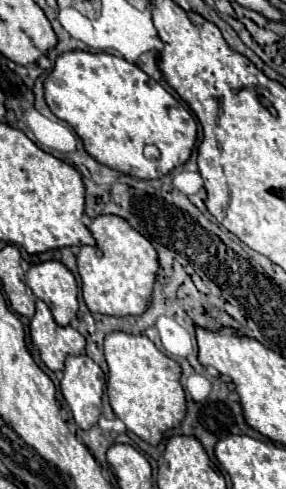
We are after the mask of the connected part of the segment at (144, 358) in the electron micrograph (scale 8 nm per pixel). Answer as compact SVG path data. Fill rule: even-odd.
M108 333L104 339L104 357L108 363L108 383L106 383L106 391L108 391L108 399L110 405L114 409L114 415L124 421L126 429L134 435L138 435L142 441L150 443L150 445L158 445L164 437L166 431L176 429L184 415L186 415L186 397L184 397L184 389L180 385L180 365L166 357L162 351L156 349L156 345L146 337L146 335L128 335L128 333Z

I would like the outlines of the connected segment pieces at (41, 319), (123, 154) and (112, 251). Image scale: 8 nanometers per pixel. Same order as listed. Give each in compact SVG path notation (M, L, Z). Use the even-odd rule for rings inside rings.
M40 299L36 301L36 315L30 321L30 341L38 349L40 359L44 361L44 365L50 371L62 371L66 355L80 355L84 351L84 347L86 347L84 337L74 327L70 327L70 325L68 327L56 325L56 321L54 321L48 305L44 301L40 301Z
M62 53L44 81L44 99L58 119L72 125L72 129L82 139L88 155L92 155L102 165L138 179L156 179L168 175L174 167L184 165L196 141L196 121L190 111L180 101L176 101L162 85L150 79L142 69L110 53ZM144 145L154 145L160 155L156 159L146 159Z
M100 215L88 227L96 245L84 245L76 257L82 279L82 297L92 313L142 315L148 309L158 271L158 255L152 243L118 215Z

